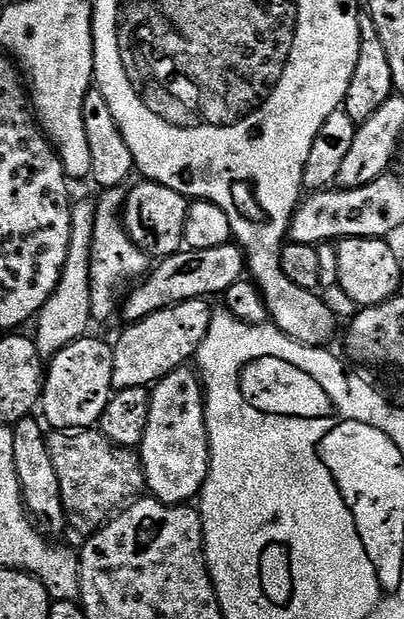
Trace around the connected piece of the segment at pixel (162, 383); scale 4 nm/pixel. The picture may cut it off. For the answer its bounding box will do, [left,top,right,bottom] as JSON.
[140,367,210,506]

